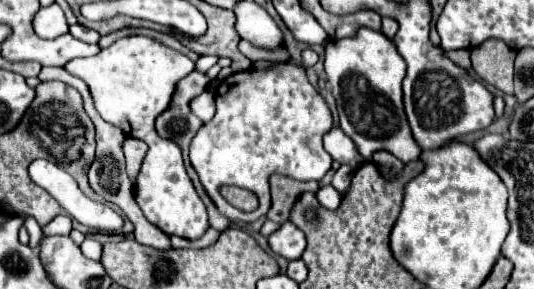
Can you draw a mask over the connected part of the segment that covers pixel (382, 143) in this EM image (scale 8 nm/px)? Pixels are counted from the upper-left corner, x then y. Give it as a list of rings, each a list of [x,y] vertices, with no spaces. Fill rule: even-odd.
[[[361,28],[355,38],[327,42],[325,74],[337,102],[339,126],[355,140],[365,160],[371,160],[371,154],[377,150],[391,152],[403,164],[421,156],[423,150],[413,140],[403,108],[401,82],[405,78],[405,60],[389,38],[381,32]]]

